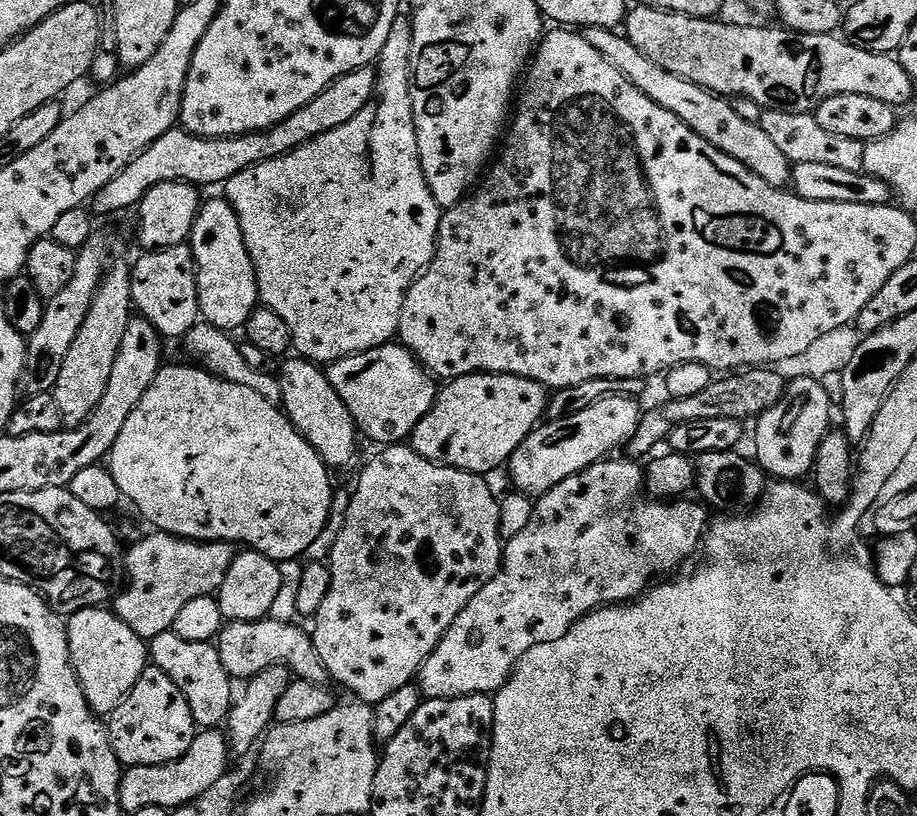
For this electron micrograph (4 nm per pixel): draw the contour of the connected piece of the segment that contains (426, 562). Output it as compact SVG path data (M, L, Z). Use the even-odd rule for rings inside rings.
M404 444L384 446L377 452L380 453L361 470L356 493L353 494L352 500L347 501L344 525L338 534L338 542L334 542L330 557L330 594L326 594L326 602L322 602L322 606L317 610L314 617L316 629L311 629L310 632L313 644L331 679L336 684L340 683L346 691L353 692L357 701L369 706L382 702L382 698L394 694L394 690L413 683L419 677L420 667L426 662L426 658L430 658L430 654L434 654L438 642L442 642L454 618L458 618L458 614L466 610L470 598L474 598L474 594L478 594L478 590L482 590L486 582L490 582L500 573L505 545L500 534L500 500L492 493L491 486L487 484L489 481L485 477L475 476L472 472L463 472L457 468L447 468L444 464L436 464L433 460L422 458L414 449Z

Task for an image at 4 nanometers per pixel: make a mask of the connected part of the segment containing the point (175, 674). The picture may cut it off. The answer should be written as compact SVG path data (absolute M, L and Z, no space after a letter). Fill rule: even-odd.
M169 630L150 641L150 660L155 667L174 678L174 686L178 686L186 702L190 702L190 714L197 729L216 730L227 721L234 705L234 677L223 665L220 649L215 643L186 642L186 638L178 638L176 632Z

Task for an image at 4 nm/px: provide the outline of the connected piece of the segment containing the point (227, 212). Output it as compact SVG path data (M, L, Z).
M205 199L201 203L190 237L190 247L196 259L201 317L220 329L243 329L261 299L256 281L256 267L242 234L242 222L238 222L238 214L227 199Z

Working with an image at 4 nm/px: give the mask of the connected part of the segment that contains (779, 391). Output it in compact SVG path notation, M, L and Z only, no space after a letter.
M757 366L747 370L737 371L735 374L724 374L721 378L713 379L706 390L693 394L685 400L672 400L672 412L677 421L698 422L698 418L734 418L741 422L758 418L770 406L774 406L784 396L786 379L772 366Z

